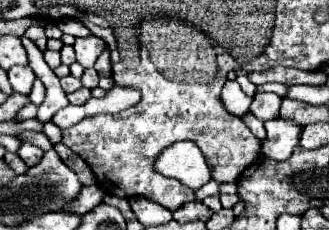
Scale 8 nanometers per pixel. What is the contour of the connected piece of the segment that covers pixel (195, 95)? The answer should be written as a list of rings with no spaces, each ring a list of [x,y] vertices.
[[[108,46],[108,50],[114,82],[138,88],[142,92],[142,100],[120,114],[97,114],[62,130],[62,144],[88,162],[96,174],[96,182],[102,188],[118,188],[106,190],[108,194],[120,198],[142,196],[172,212],[184,202],[192,202],[194,192],[188,186],[154,172],[156,156],[178,140],[192,140],[202,148],[216,182],[236,182],[242,170],[260,156],[260,140],[240,118],[224,110],[218,86],[214,90],[212,86],[184,86],[184,82],[172,82],[166,74],[160,74],[160,66],[152,62],[152,56],[148,62],[148,54],[144,54],[144,50],[130,60],[116,58],[116,46]]]

